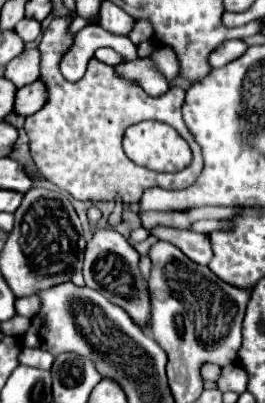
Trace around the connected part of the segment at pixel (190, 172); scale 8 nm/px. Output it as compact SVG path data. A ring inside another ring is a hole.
M72 17L54 19L42 35L42 41L38 45L40 81L48 87L48 103L34 115L26 117L24 123L26 135L30 139L30 155L42 177L82 201L114 201L120 193L124 203L138 203L140 195L148 187L190 187L198 179L204 161L200 145L192 139L192 133L182 119L180 109L184 103L184 91L172 87L160 97L150 97L144 93L142 87L138 87L136 81L116 77L112 66L98 61L95 57L88 62L82 81L66 81L58 71L58 61L72 45L72 35L66 33L70 19ZM144 119L168 123L190 143L194 159L186 169L182 169L180 173L156 173L128 159L122 149L122 135L130 125L136 125Z

